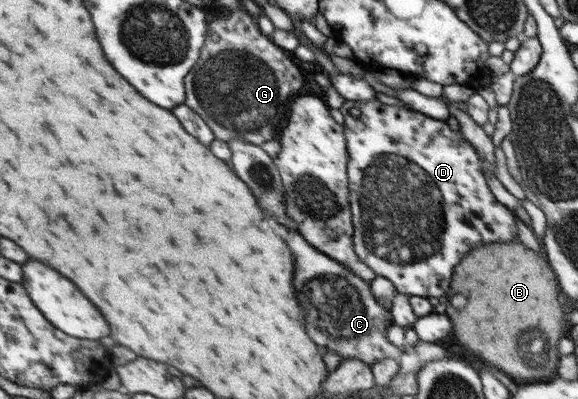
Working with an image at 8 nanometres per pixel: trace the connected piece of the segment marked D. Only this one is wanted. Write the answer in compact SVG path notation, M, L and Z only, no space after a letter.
M378 99L360 102L345 100L340 112L344 118L343 133L347 137L349 153L346 171L355 225L354 251L377 277L389 279L397 293L427 299L441 297L447 293L447 281L453 281L455 265L471 249L481 243L520 242L516 217L492 194L486 171L481 166L483 160L460 129L453 131L446 121L431 119L411 108L387 105Z

